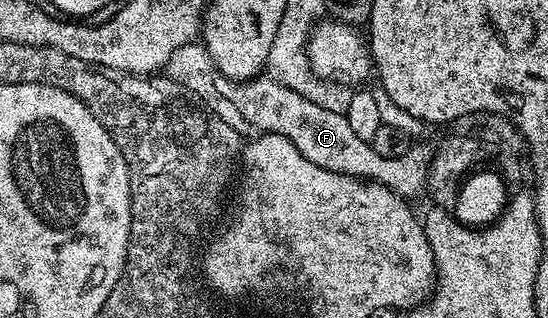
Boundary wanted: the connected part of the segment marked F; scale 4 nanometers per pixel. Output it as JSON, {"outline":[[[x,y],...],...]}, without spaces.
{"outline":[[[201,42],[179,46],[179,50],[175,50],[165,63],[163,72],[168,79],[182,84],[190,96],[200,101],[214,116],[227,122],[227,126],[235,129],[242,138],[279,134],[291,141],[307,162],[315,162],[315,166],[323,166],[323,170],[382,184],[402,198],[426,191],[429,167],[435,155],[434,145],[417,142],[401,158],[383,158],[375,154],[370,141],[358,138],[352,132],[343,112],[327,110],[265,74],[252,80],[227,78],[219,66],[215,66],[211,54]]]}

